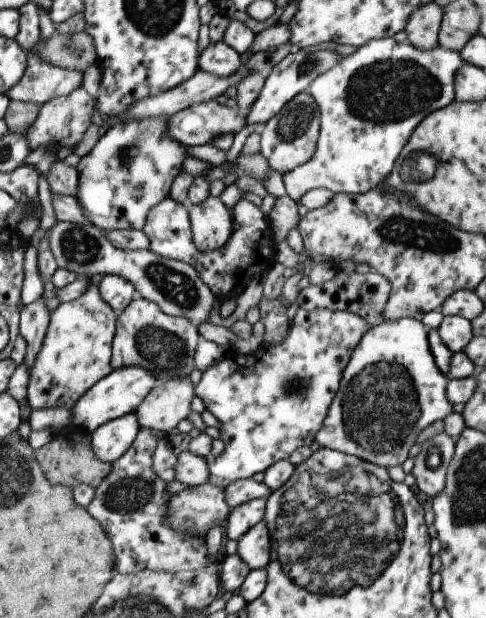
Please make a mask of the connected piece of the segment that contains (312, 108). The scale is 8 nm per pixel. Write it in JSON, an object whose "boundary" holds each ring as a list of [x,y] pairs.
{"boundary":[[[308,91],[292,97],[281,109],[268,119],[260,133],[259,153],[268,161],[271,170],[281,175],[303,165],[316,149],[318,138],[319,110]]]}

